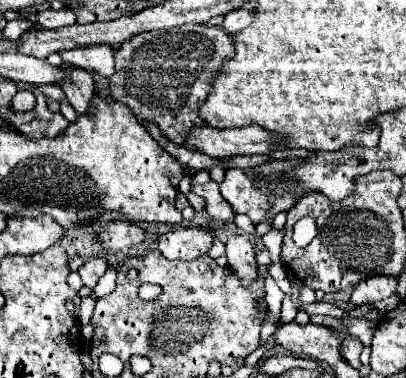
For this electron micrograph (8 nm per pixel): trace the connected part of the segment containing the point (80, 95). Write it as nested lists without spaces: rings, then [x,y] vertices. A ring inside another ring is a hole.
[[[63,68],[65,72],[65,82],[61,84],[69,104],[77,112],[77,116],[91,114],[91,100],[93,100],[93,78],[85,70],[73,70],[73,68]]]

